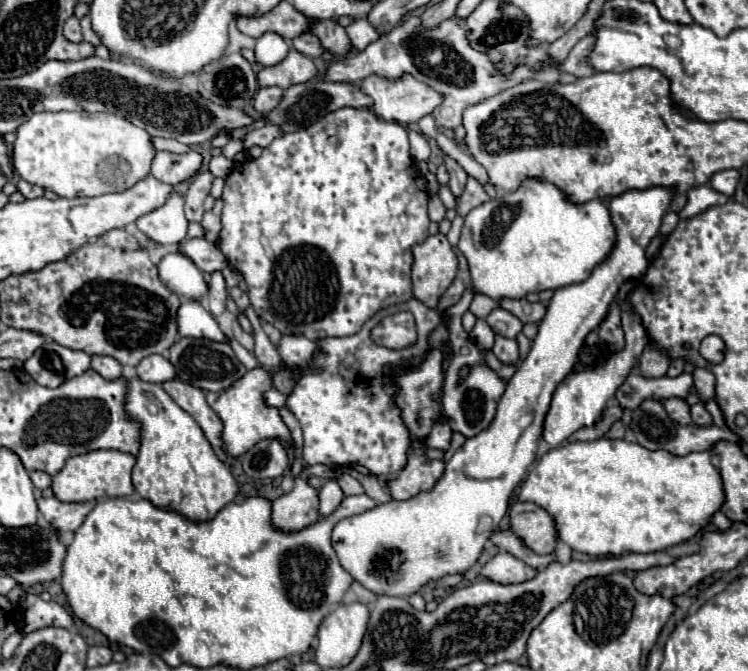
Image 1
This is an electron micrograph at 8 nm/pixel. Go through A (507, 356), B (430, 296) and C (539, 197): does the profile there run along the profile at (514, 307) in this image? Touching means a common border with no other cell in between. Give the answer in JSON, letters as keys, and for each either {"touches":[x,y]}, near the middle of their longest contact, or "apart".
{"A":"apart","B":"apart","C":{"touches":[511,297]}}

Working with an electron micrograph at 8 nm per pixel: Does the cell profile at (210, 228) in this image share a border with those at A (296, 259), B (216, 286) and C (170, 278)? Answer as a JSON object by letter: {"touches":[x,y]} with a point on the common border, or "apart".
{"A":{"touches":[220,219]},"B":"apart","C":"apart"}

